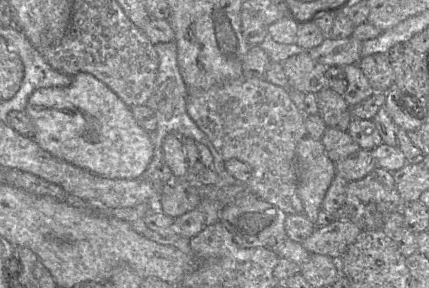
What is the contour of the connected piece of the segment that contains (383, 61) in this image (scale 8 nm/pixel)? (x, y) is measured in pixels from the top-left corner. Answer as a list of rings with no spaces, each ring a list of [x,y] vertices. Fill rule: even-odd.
[[[375,53],[357,63],[375,92],[387,92],[394,87],[395,75],[387,53]]]

